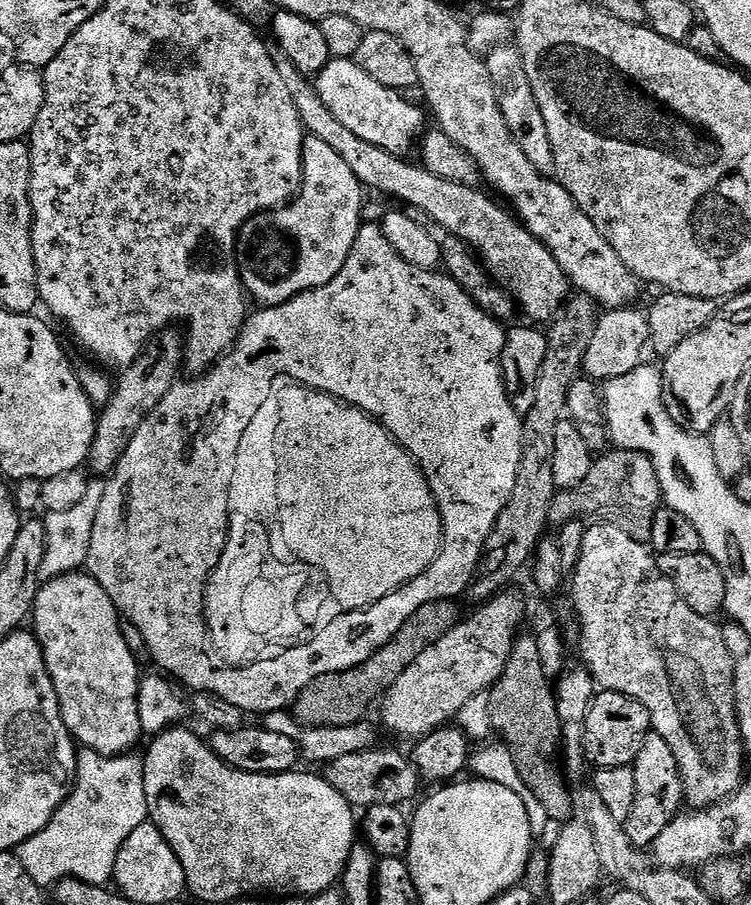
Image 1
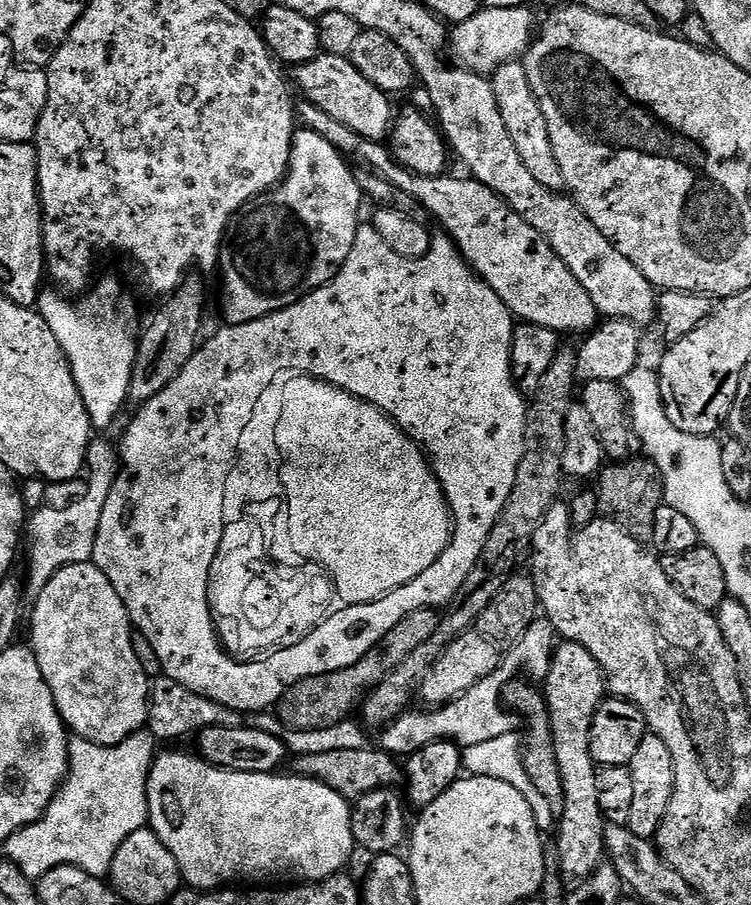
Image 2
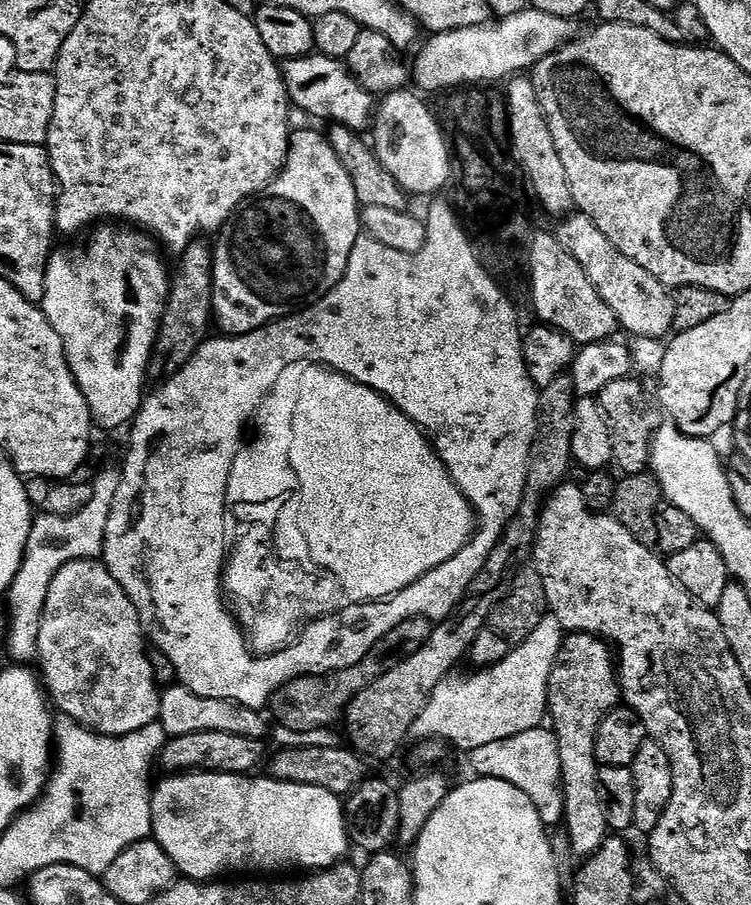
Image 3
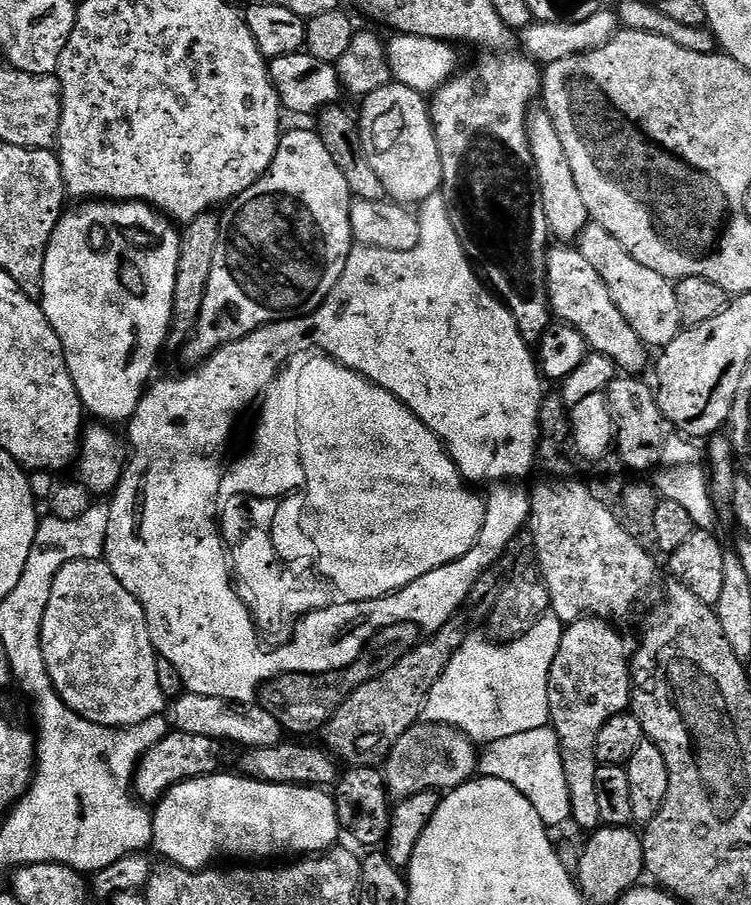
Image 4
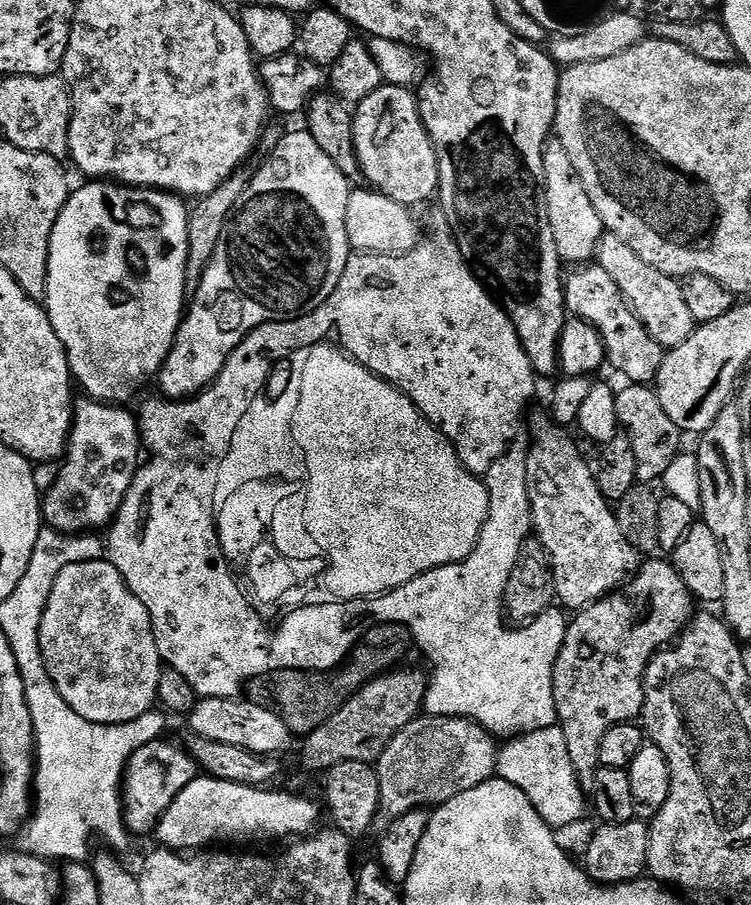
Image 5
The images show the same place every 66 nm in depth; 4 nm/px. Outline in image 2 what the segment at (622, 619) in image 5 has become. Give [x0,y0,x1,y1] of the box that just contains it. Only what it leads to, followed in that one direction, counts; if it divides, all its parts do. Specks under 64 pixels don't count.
[542,642,606,882]

